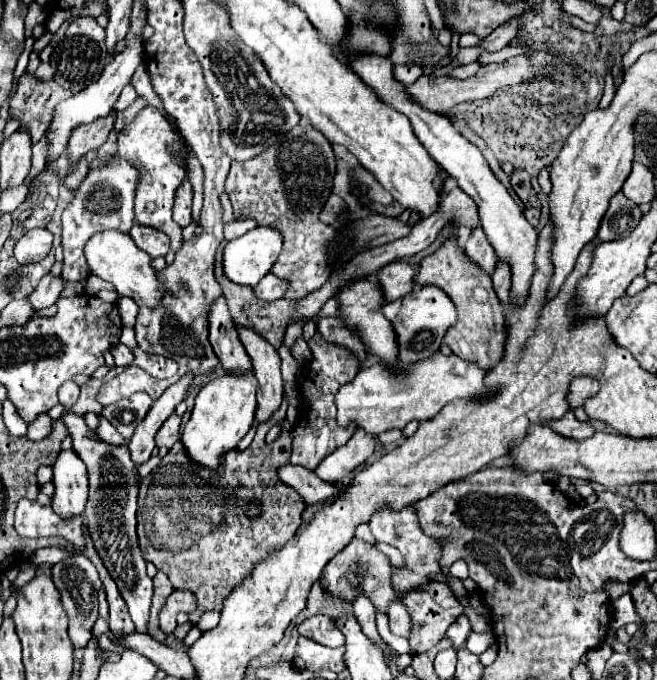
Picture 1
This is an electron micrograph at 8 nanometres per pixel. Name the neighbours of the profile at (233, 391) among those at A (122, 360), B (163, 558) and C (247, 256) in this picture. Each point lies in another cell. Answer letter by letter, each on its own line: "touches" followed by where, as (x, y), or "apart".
A: apart
B: touches (185, 452)
C: apart

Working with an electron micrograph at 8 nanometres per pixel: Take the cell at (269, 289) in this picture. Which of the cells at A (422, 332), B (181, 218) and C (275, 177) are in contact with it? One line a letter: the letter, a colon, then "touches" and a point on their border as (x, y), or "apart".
A: apart
B: apart
C: touches (281, 279)

